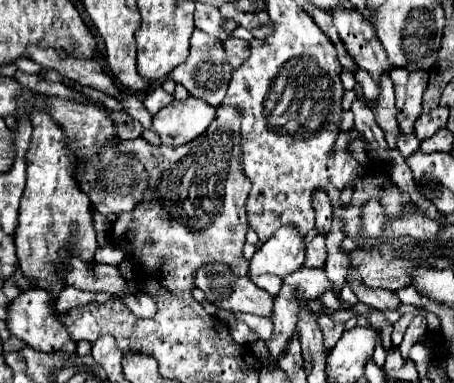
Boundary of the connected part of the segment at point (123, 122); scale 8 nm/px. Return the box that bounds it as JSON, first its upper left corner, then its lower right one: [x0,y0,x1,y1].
[109,110,143,140]

